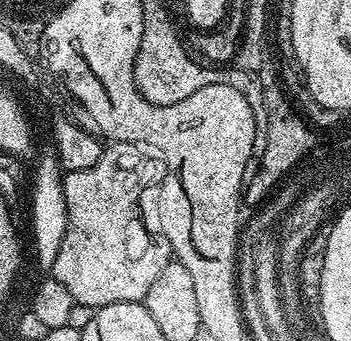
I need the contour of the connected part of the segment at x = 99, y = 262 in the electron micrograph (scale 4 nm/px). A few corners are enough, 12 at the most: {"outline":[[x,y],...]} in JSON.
{"outline":[[151,149],[64,175],[50,275],[98,310],[172,263],[140,212]]}

